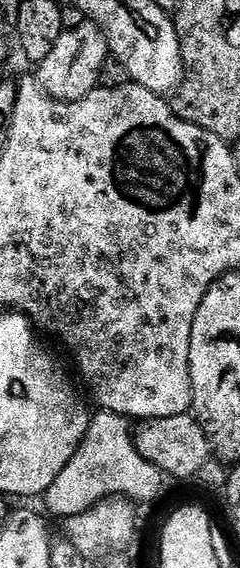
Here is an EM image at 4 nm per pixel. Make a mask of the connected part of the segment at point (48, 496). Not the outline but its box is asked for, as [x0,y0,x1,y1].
[43,411,165,518]

